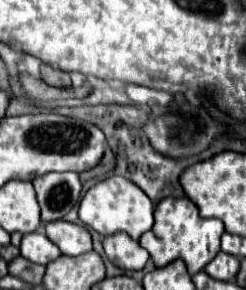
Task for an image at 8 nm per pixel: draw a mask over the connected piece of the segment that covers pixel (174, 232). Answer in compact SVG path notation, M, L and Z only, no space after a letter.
M164 198L156 204L154 226L140 236L140 244L150 252L150 258L158 268L170 264L176 258L182 258L188 266L188 272L196 274L220 252L222 232L224 224L216 218L202 218L198 208L188 198Z

